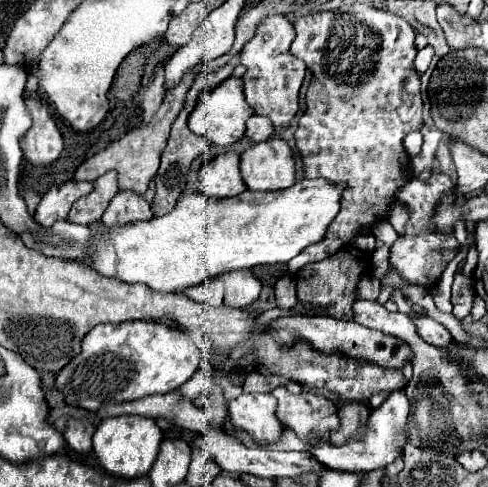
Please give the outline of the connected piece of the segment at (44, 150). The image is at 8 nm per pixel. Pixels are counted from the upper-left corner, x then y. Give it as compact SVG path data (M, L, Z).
M30 97L28 111L34 119L34 127L20 141L24 159L32 165L42 165L42 167L50 165L60 157L60 153L64 149L64 139L62 139L56 123L54 123L54 117L50 115L48 105L44 101Z

